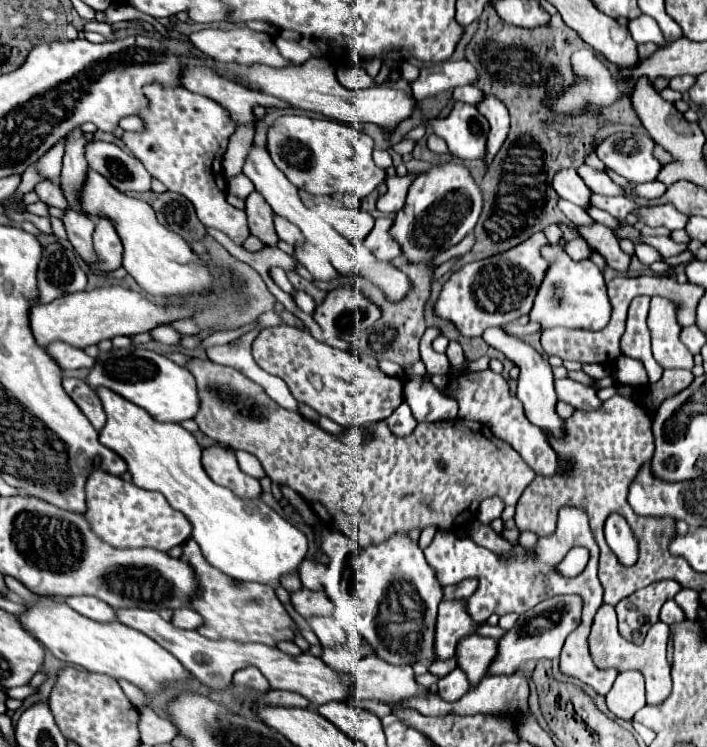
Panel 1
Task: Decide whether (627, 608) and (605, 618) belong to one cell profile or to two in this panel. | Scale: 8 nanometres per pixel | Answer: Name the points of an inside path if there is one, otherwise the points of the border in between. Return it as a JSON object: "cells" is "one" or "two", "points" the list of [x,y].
{"cells":"two","points":[[615,607],[619,634],[628,642],[636,645],[643,644],[649,628],[660,619]]}

